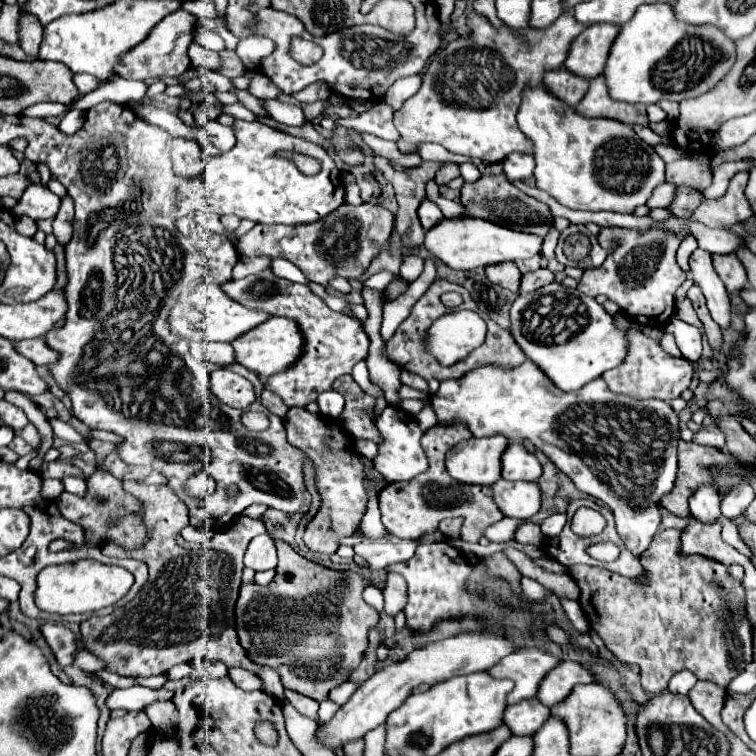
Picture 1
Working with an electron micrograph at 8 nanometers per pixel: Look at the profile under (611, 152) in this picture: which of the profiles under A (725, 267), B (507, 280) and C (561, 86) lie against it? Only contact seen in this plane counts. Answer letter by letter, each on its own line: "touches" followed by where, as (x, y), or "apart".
A: apart
B: apart
C: touches (556, 96)

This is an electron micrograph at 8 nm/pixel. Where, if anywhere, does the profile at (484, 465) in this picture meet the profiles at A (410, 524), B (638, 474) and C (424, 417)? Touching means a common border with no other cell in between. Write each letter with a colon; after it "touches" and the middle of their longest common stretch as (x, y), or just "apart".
A: touches (453, 477)
B: touches (493, 435)
C: apart

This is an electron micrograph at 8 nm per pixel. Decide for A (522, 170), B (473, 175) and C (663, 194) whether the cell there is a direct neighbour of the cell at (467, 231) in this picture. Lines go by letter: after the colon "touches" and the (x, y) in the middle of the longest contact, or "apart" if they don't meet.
A: apart
B: apart
C: apart

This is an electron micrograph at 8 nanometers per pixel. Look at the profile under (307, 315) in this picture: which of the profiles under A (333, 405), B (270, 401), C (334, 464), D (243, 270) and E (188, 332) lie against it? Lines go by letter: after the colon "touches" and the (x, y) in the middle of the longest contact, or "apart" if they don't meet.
A: touches (320, 393)
B: touches (275, 394)
C: touches (297, 406)
D: touches (250, 275)
E: touches (245, 305)

